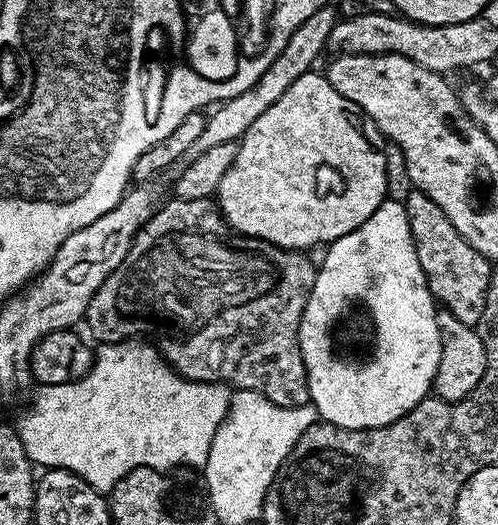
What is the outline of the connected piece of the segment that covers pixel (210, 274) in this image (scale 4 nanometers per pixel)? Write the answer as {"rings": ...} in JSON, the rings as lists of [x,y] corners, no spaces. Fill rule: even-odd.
{"rings":[[[174,196],[163,201],[162,205],[155,210],[154,215],[146,221],[142,231],[138,234],[137,240],[130,246],[128,256],[100,284],[96,296],[92,296],[90,310],[102,310],[106,306],[106,318],[98,318],[91,324],[90,330],[96,337],[102,338],[106,342],[125,342],[127,340],[138,340],[143,335],[149,336],[156,343],[159,354],[170,363],[171,368],[190,382],[223,382],[239,390],[251,390],[260,392],[268,396],[274,404],[281,406],[305,406],[310,402],[310,389],[308,388],[308,372],[304,368],[304,356],[300,346],[300,320],[304,316],[304,308],[308,304],[308,296],[314,287],[314,281],[318,275],[315,263],[310,263],[310,254],[301,250],[285,250],[279,246],[274,246],[270,242],[265,242],[259,238],[249,238],[246,234],[237,234],[223,218],[221,210],[210,198],[204,199],[182,199]],[[141,242],[150,242],[146,246],[146,251],[142,254]],[[246,290],[266,290],[263,294],[258,294],[255,298],[250,298],[247,302],[238,302],[234,306],[237,298],[242,298]]]}

